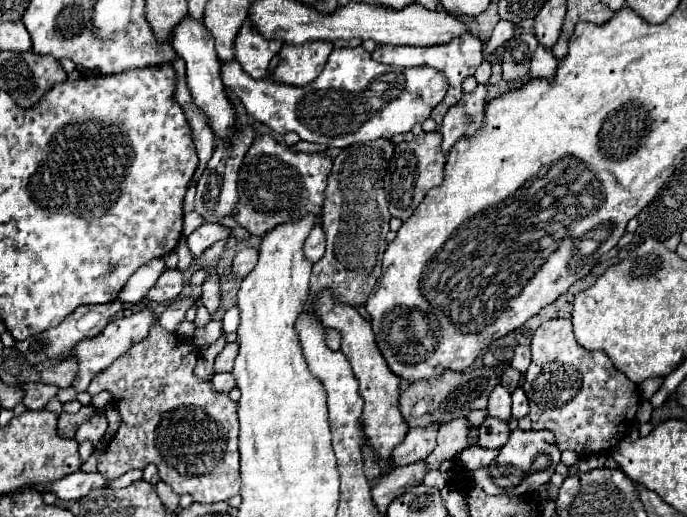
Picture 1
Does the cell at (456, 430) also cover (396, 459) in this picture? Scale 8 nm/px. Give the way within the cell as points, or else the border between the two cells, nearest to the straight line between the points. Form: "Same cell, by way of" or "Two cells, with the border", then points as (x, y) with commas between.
Two cells, with the border (425, 460), (436, 447), (438, 426)

